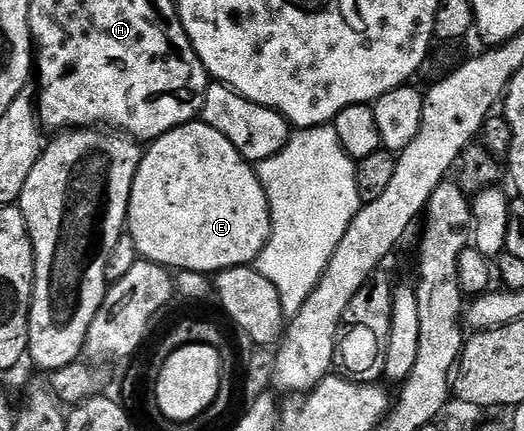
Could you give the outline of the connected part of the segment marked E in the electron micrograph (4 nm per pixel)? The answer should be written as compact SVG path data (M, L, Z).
M194 120L153 139L142 153L139 172L135 172L135 184L131 184L127 233L131 236L131 240L135 240L135 248L142 259L157 262L159 265L172 268L177 272L190 270L199 274L216 276L223 270L256 263L257 257L261 255L271 236L269 201L265 195L263 184L257 179L256 169L237 151L235 144L231 144L231 140L227 140L227 136L223 136L223 132L215 132L215 128L211 128L206 122Z

